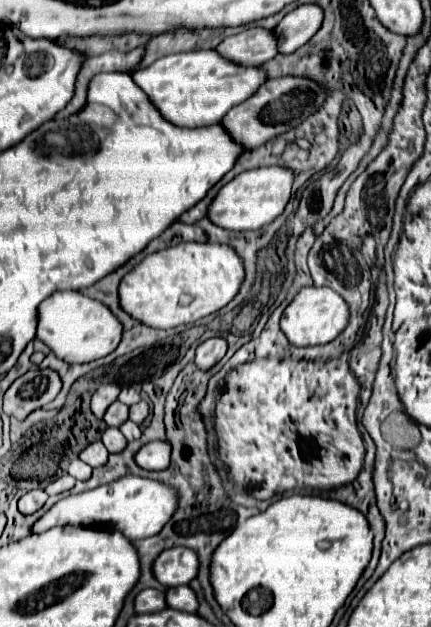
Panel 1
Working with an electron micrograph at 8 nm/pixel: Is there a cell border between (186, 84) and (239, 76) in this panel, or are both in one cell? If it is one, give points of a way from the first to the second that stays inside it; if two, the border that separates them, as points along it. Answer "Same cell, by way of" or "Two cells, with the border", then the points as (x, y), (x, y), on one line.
Same cell, by way of (197, 85)

